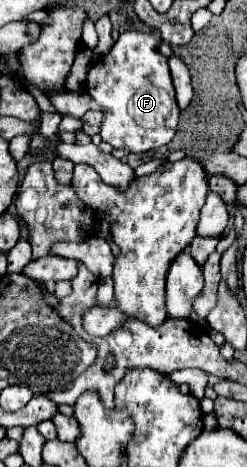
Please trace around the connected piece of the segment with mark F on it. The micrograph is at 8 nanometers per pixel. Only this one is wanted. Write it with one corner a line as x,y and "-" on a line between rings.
126,30
126,32
122,32
120,42
116,42
112,46
112,50
106,56
98,58
94,62
94,66
88,70
86,90
102,106
100,136
104,142
112,144
114,148
126,148
134,154
150,152
150,150
156,150
156,148
168,144
172,140
172,136
176,134
180,108
176,104
168,62
166,62
166,56
162,56
158,52
158,42
160,42
158,30
154,30
150,34

